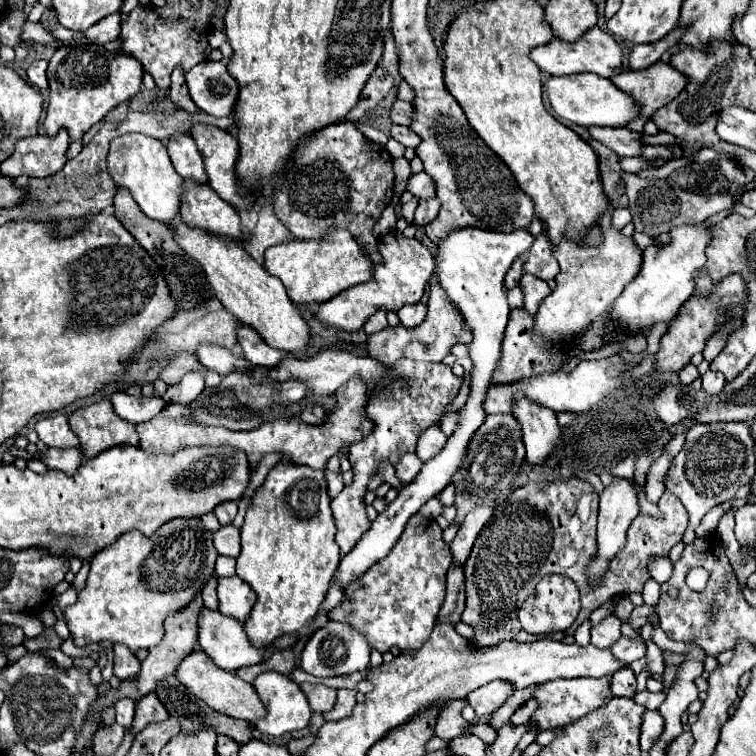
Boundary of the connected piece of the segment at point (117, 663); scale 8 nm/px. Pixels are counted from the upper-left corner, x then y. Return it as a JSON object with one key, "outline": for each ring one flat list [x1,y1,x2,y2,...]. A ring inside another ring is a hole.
{"outline":[[114,645,114,675,122,679,134,679,140,671,140,661,124,645]]}

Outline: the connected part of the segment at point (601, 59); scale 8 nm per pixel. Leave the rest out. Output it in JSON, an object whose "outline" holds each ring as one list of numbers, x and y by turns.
{"outline":[[592,27,590,31,586,31,584,39,578,39,576,43,552,39,548,45,532,49,530,57,540,67,542,73,556,77,572,75,572,73,596,73,600,77,612,77,622,71,622,47,614,41,612,35,608,35,600,27]]}

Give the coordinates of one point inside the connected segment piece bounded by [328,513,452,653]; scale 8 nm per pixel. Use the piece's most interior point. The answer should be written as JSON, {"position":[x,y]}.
{"position":[395,602]}

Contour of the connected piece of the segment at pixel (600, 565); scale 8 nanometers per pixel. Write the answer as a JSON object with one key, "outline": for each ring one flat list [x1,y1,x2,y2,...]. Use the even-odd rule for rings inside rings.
{"outline":[[614,477,612,485,608,485,602,495,600,495,600,515,598,515,598,553,594,557,594,563,590,563,588,567,588,577,590,583,596,583,604,569,608,559,612,559,612,555,616,555,616,551,620,551,626,543,626,531,632,523,634,517,640,515,640,505,638,505,638,491,634,487,634,483,630,479,620,479]]}

